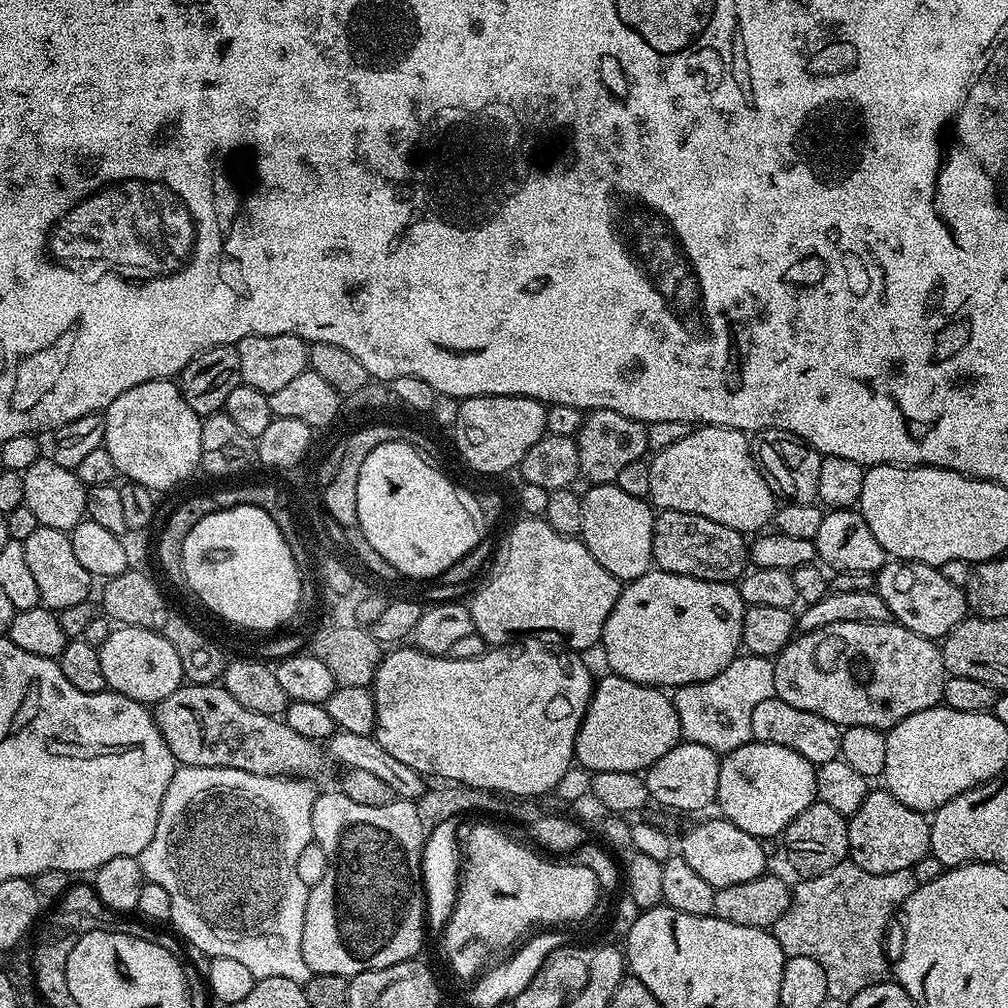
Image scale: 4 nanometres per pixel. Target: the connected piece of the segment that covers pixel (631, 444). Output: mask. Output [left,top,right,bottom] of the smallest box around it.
[574,408,649,485]

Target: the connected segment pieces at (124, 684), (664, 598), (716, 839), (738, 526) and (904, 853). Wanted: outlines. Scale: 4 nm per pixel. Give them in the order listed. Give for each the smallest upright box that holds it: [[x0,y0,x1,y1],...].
[[98,626,185,706],[600,570,745,690],[678,818,766,889],[648,424,778,533],[848,790,932,874]]

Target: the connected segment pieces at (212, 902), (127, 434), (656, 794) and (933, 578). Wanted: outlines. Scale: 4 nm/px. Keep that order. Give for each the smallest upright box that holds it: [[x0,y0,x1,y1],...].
[[138,767,318,985],[103,380,202,490],[643,742,721,812],[874,559,969,641]]

